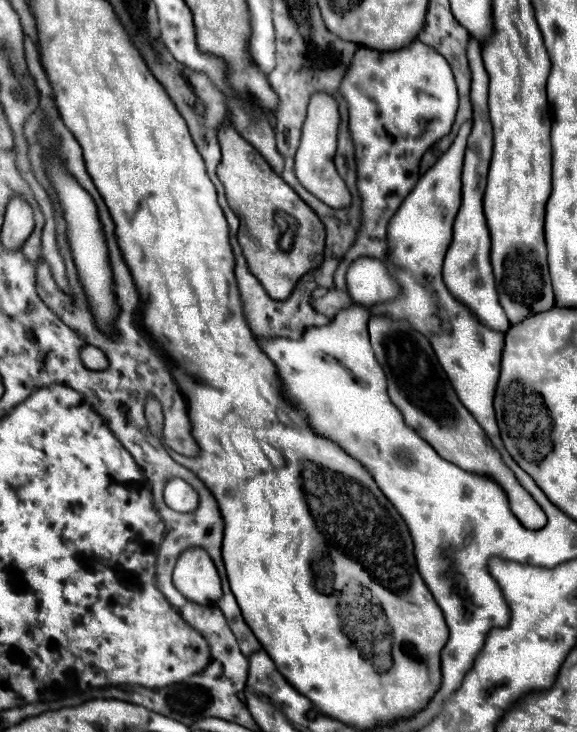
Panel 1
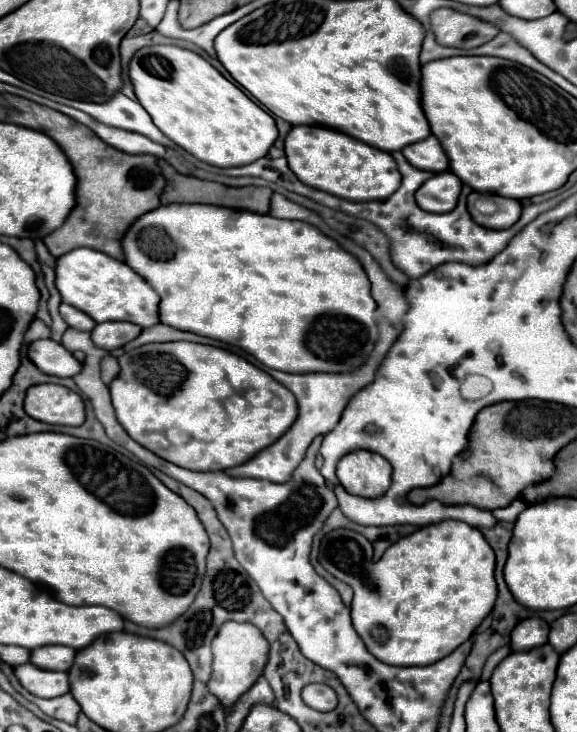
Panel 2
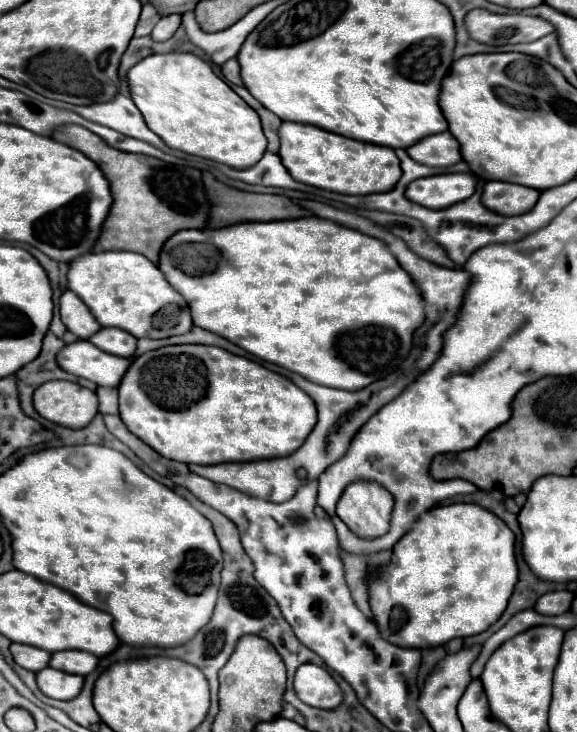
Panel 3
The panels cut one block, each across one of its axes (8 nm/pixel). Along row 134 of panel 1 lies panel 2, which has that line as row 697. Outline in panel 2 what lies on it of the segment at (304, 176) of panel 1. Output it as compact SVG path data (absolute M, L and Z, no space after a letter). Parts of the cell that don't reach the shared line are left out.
M308 684L302 690L302 700L310 708L336 708L336 692L328 684Z

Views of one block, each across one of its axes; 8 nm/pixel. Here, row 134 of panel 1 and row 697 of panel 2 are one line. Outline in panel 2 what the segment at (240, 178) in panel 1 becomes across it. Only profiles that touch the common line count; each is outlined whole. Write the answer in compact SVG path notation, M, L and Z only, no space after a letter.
M226 622L212 642L212 654L214 664L208 688L220 700L220 704L230 710L236 700L262 676L262 670L268 662L268 642L262 632L252 624Z

